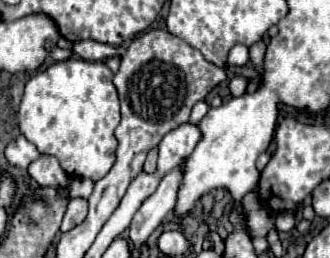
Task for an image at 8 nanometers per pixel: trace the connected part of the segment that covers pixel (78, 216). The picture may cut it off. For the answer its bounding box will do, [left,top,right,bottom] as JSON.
[61,199,87,231]

